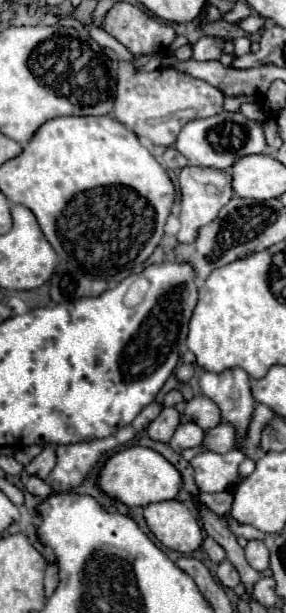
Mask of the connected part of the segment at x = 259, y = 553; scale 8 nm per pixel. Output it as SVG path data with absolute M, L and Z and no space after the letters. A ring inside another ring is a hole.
M250 539L246 545L246 559L256 571L264 571L270 565L266 543L260 539Z

